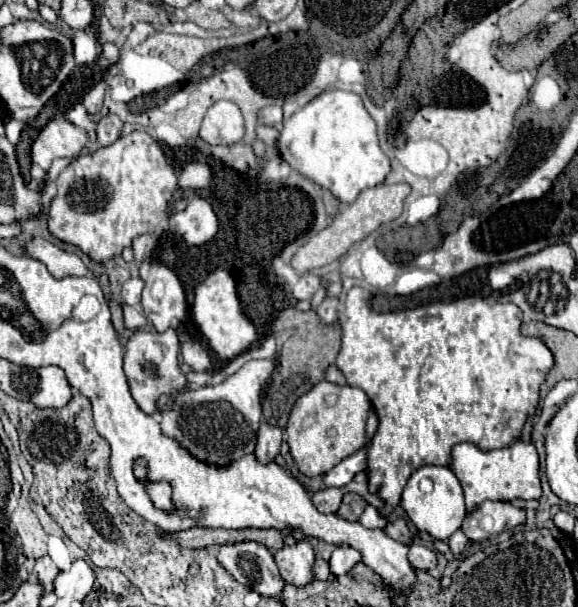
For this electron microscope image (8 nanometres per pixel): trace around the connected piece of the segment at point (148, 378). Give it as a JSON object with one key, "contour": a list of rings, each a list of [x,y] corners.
{"contour":[[[173,329],[165,333],[151,333],[151,331],[135,331],[127,343],[127,353],[125,353],[125,375],[129,381],[131,397],[139,405],[139,409],[147,415],[157,415],[157,401],[161,399],[173,399],[181,391],[189,389],[189,381],[185,373],[179,367],[177,361],[179,353],[179,339]]]}

